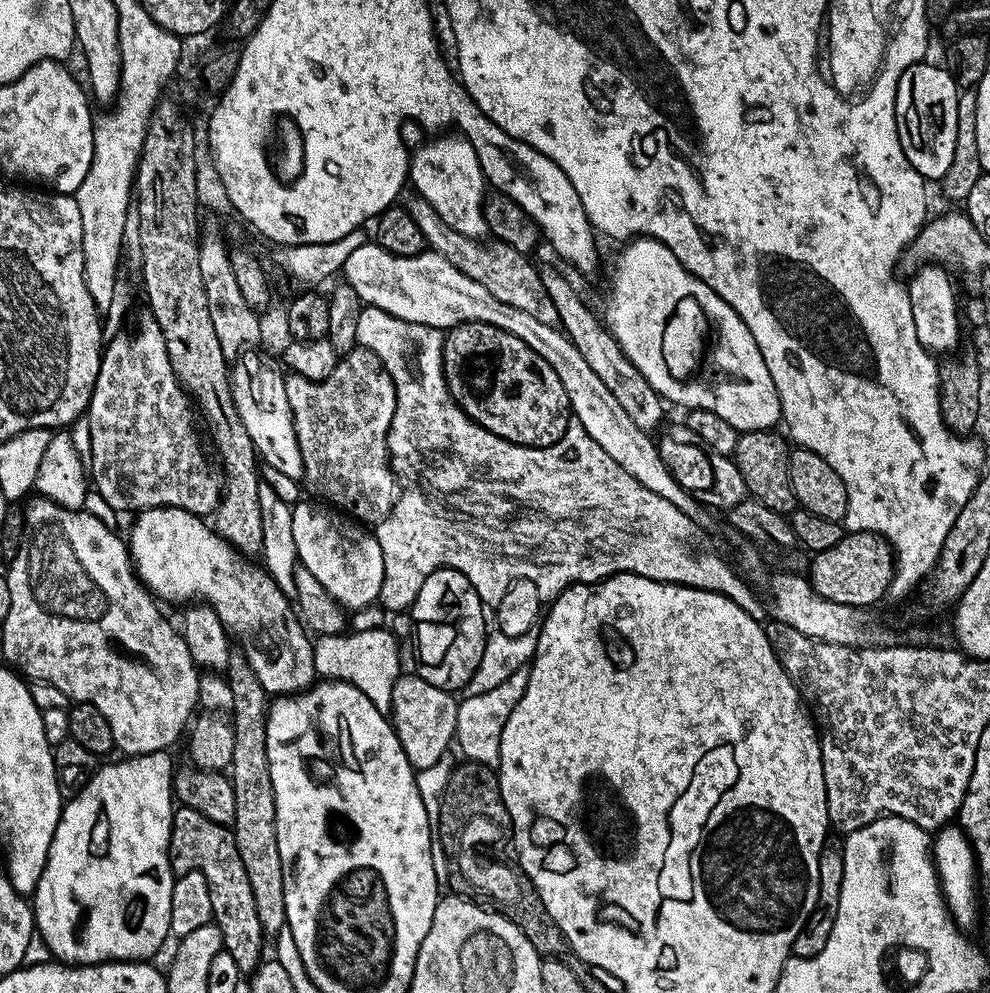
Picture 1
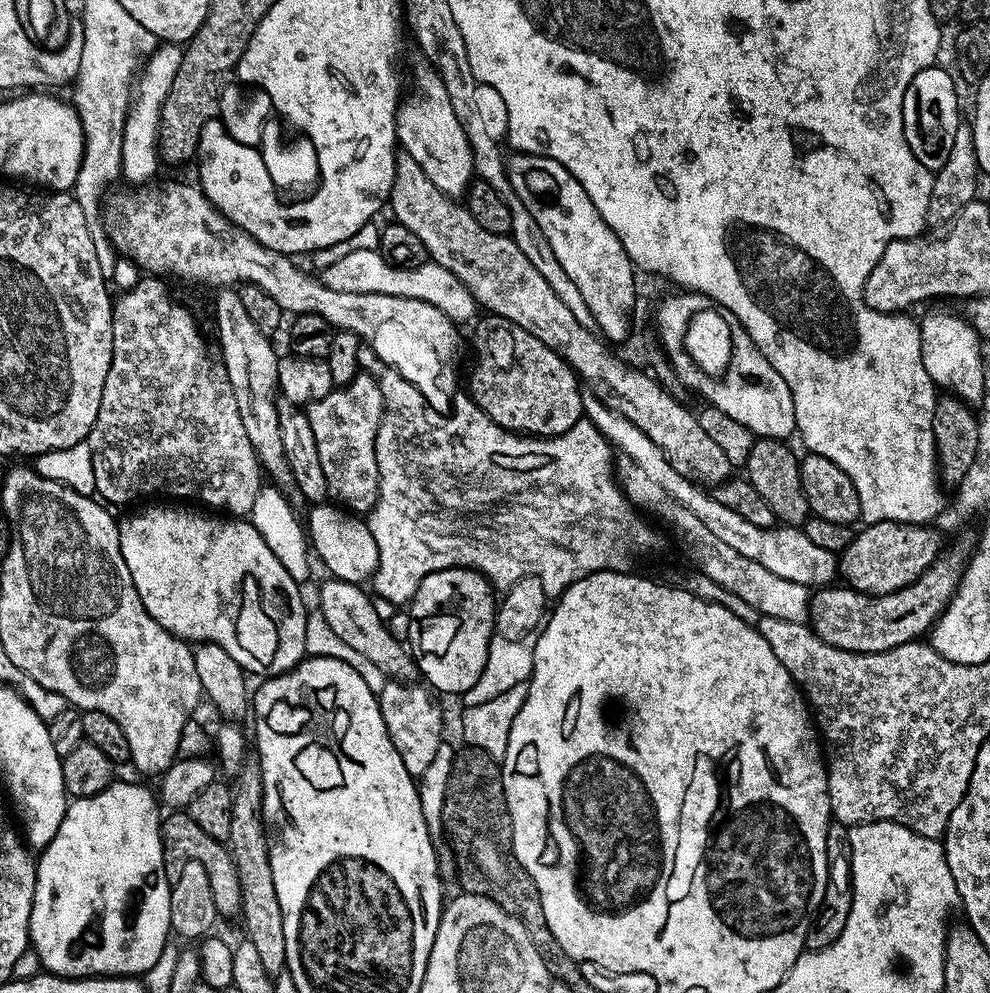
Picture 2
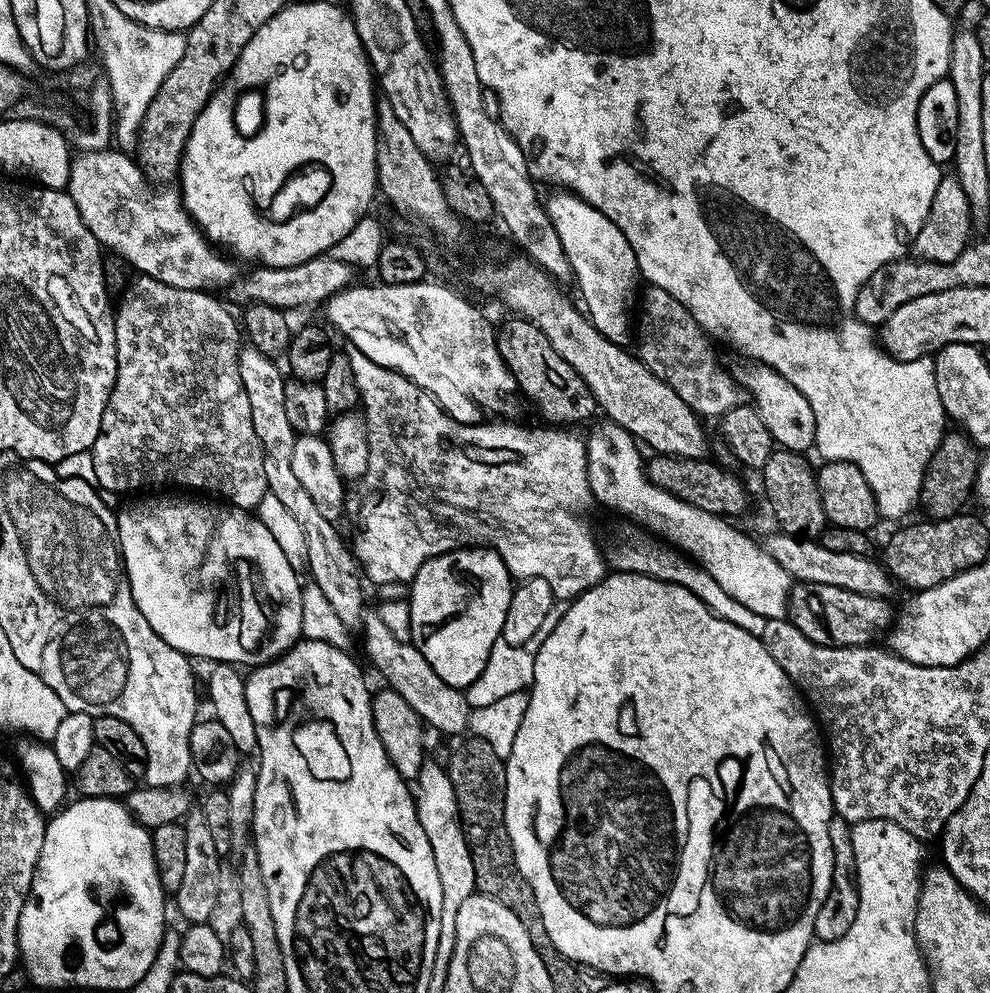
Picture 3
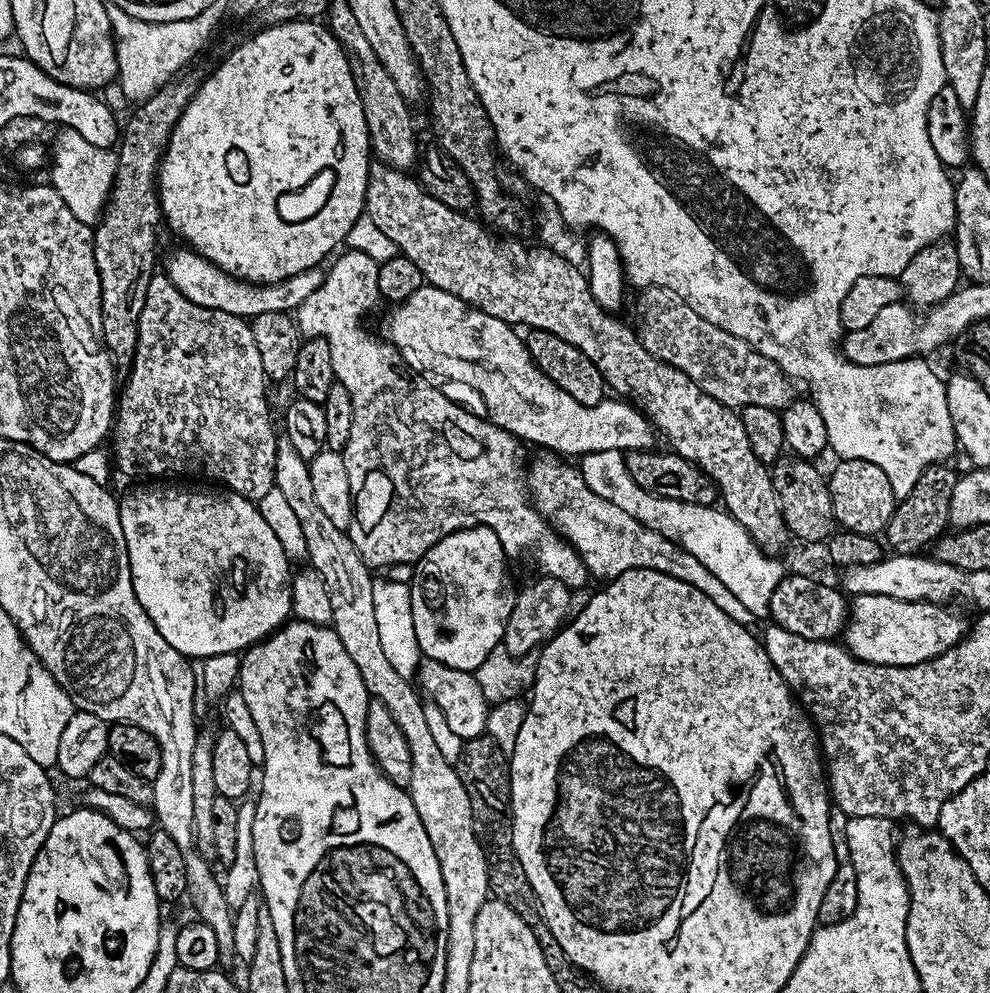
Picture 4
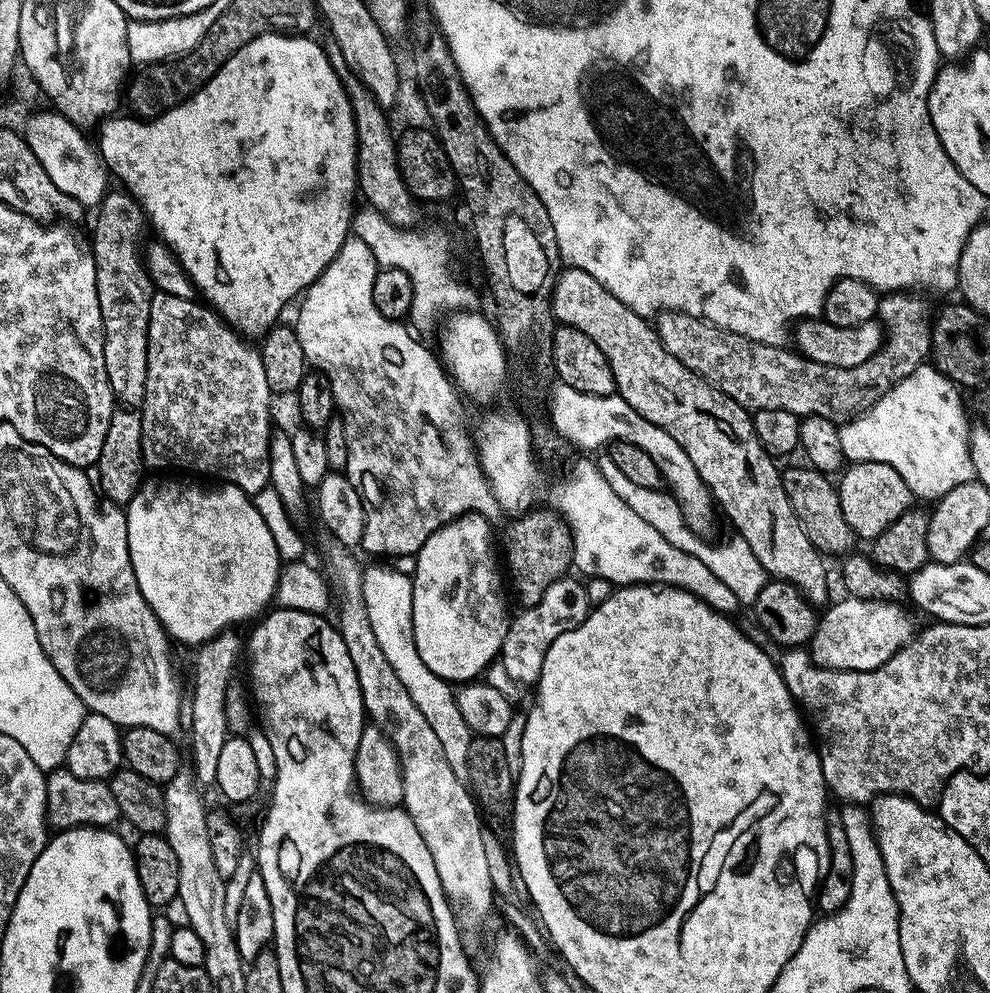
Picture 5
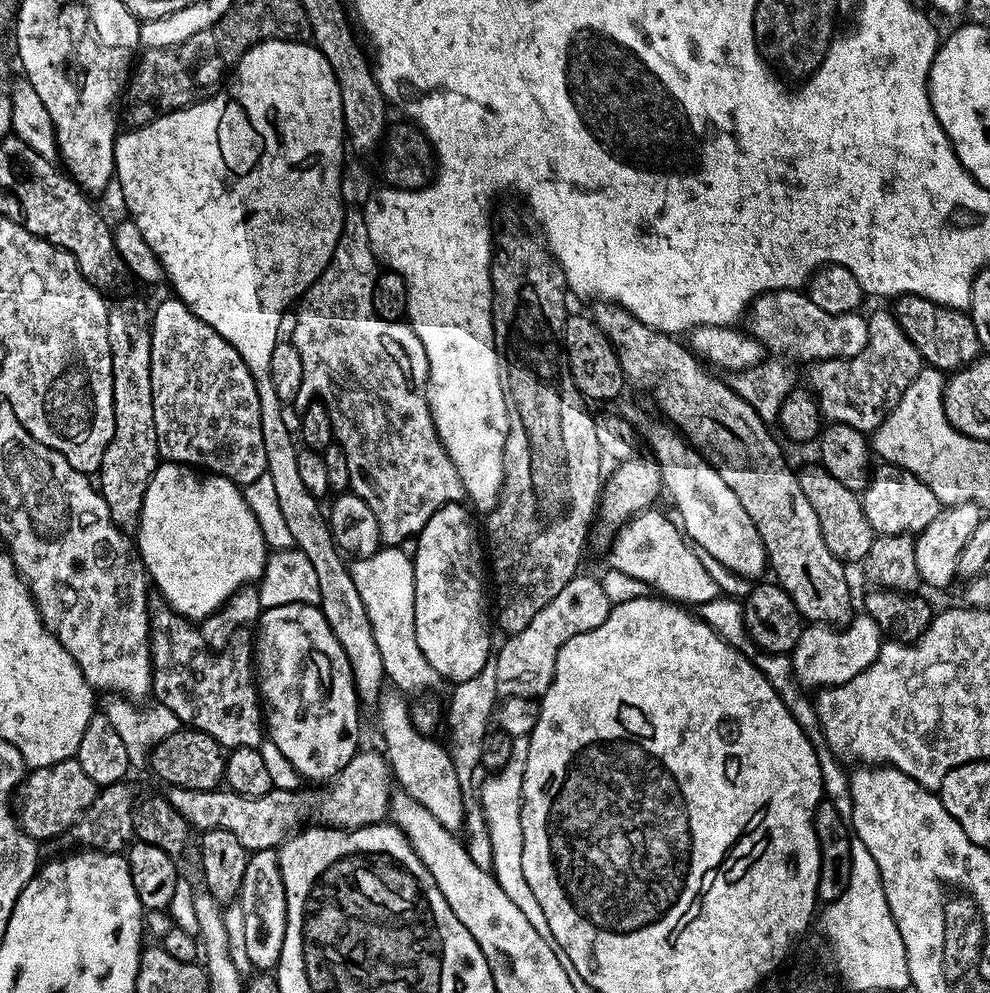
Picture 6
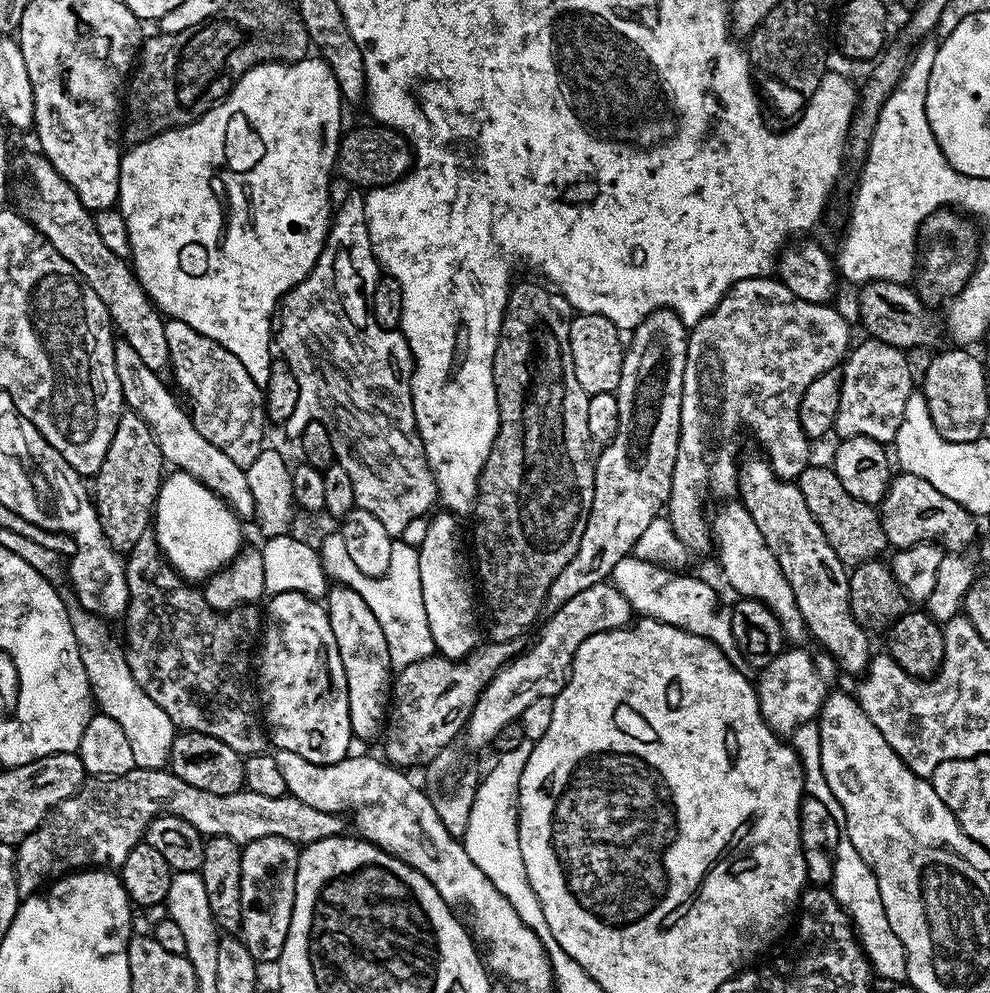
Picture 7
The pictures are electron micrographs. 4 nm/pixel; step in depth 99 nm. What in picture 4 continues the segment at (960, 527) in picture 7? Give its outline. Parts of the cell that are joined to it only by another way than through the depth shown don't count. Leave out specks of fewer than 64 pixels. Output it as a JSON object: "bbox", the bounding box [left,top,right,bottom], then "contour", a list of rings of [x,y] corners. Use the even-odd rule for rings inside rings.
{"bbox":[827,460,898,537],"contour":[[[840,460],[832,476],[827,477],[830,502],[836,515],[836,523],[845,532],[857,532],[879,537],[885,531],[894,514],[898,498],[890,486],[890,478],[874,462],[865,460]]]}

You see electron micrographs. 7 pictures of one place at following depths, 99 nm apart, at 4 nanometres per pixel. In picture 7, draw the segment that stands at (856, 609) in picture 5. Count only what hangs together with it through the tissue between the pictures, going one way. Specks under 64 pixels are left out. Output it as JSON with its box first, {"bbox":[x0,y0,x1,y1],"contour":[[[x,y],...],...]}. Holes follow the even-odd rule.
{"bbox":[756,646,834,738],"contour":[[[792,646],[780,652],[774,662],[762,669],[756,684],[762,718],[781,738],[791,737],[798,726],[815,721],[830,691],[828,683],[832,680],[834,669],[832,657],[824,654],[820,661],[816,661],[806,649],[800,647],[804,646]]]}

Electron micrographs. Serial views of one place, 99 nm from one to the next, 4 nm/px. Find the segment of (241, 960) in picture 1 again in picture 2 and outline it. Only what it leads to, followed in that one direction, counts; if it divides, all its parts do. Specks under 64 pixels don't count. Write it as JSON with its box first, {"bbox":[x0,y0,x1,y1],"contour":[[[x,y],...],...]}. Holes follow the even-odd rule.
{"bbox":[160,810,240,918],"contour":[[[172,810],[161,819],[160,837],[162,838],[162,862],[164,873],[169,884],[178,882],[182,870],[187,864],[201,864],[206,870],[214,874],[214,887],[216,895],[221,901],[228,900],[229,917],[236,918],[240,913],[240,887],[238,886],[238,874],[232,861],[232,853],[221,841],[210,838],[206,830],[194,822],[194,818],[188,816],[187,811]]]}

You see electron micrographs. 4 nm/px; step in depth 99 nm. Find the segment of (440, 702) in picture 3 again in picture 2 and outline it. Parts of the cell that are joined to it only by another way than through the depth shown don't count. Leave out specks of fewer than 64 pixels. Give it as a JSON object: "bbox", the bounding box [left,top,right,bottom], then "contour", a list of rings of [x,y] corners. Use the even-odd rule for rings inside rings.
{"bbox":[318,578,418,682],"contour":[[[328,578],[325,581],[320,588],[318,610],[326,618],[330,630],[338,634],[338,638],[342,638],[346,646],[358,650],[358,654],[362,654],[364,658],[370,658],[370,662],[374,662],[374,666],[378,666],[385,677],[405,682],[415,681],[418,676],[417,661],[413,653],[405,645],[404,649],[400,645],[403,643],[392,635],[385,617],[383,615],[380,617],[379,610],[372,605],[373,597],[367,591],[364,593],[365,589],[361,585],[335,578]]]}

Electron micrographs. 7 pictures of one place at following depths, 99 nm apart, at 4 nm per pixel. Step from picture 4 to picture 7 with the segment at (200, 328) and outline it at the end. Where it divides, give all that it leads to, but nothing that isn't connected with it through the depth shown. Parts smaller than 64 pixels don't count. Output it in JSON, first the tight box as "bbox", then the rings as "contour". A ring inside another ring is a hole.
{"bbox":[165,319,264,446],"contour":[[[165,319],[166,346],[170,350],[170,376],[176,379],[175,387],[188,395],[196,407],[191,413],[198,431],[210,442],[229,446],[235,440],[260,440],[264,436],[264,394],[262,389],[246,374],[246,366],[218,342],[198,334],[186,322]]]}

